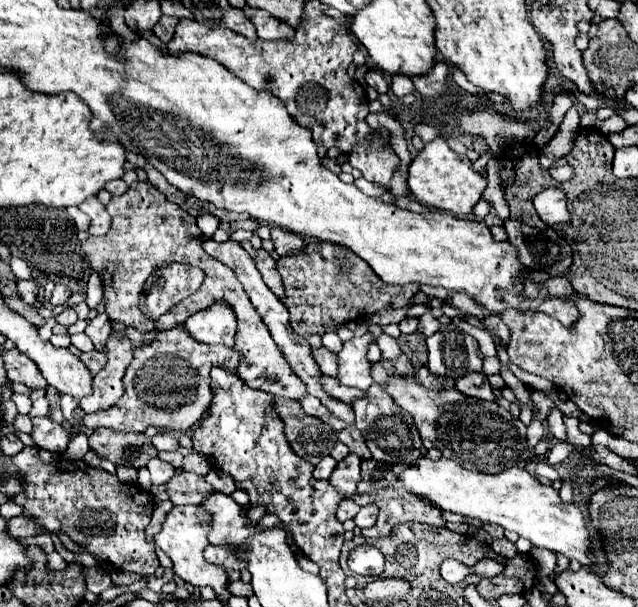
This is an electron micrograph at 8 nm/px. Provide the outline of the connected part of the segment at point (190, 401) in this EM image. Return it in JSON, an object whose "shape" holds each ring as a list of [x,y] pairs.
{"shape":[[[184,328],[158,332],[156,340],[140,350],[134,350],[134,360],[124,376],[124,396],[116,402],[118,410],[104,410],[84,416],[84,428],[96,430],[100,426],[120,432],[144,432],[148,426],[168,430],[188,430],[206,414],[212,390],[210,368],[222,366],[236,372],[240,354],[234,348],[204,346],[188,336]]]}

